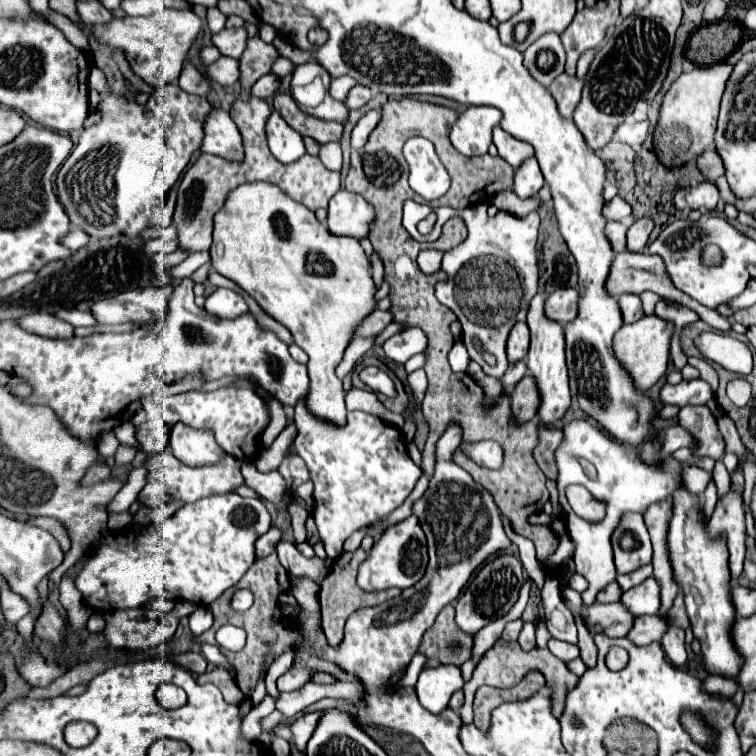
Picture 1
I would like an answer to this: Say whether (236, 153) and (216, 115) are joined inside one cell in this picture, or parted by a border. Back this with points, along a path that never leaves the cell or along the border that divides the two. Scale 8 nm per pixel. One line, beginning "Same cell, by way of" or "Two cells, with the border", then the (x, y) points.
Same cell, by way of (230, 134)

